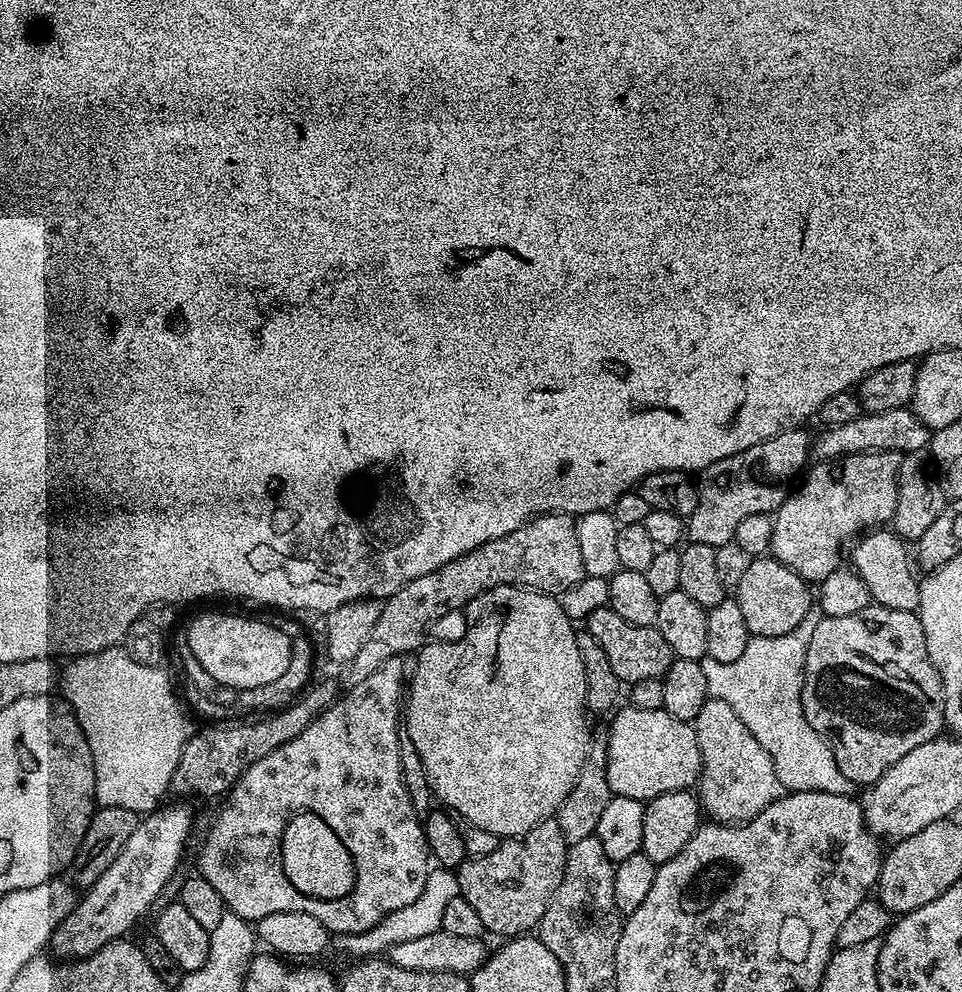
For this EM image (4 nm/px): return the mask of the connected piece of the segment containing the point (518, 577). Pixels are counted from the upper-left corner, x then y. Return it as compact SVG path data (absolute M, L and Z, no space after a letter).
M549 512L535 517L518 530L502 538L494 538L464 556L446 562L422 578L414 578L402 590L383 601L378 623L370 630L366 646L354 654L352 663L347 665L349 685L370 678L374 670L391 656L407 657L425 643L424 635L431 624L436 624L447 612L459 613L478 594L503 584L515 584L537 592L561 594L585 577L582 554L578 551L576 520L562 512Z

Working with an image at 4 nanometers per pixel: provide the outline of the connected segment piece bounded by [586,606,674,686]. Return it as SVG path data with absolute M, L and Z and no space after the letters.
M602 607L594 610L586 619L586 631L602 646L606 658L610 661L610 670L625 685L630 686L634 682L642 682L642 678L661 679L666 670L670 670L673 662L670 646L666 646L666 638L656 627L634 626L628 624L610 607Z

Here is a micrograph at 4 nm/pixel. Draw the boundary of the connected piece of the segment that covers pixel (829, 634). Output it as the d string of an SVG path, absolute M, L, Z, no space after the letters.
M873 603L858 610L858 614L846 614L846 618L824 616L806 650L802 710L806 722L832 745L838 770L842 770L854 786L875 784L898 758L906 758L914 746L937 739L941 735L940 728L945 727L944 687L934 662L930 662L919 615Z

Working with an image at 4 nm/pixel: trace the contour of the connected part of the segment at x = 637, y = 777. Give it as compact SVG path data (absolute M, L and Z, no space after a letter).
M622 708L611 717L612 729L606 732L608 763L604 769L613 796L647 802L663 792L691 789L700 779L700 751L695 727L689 721L674 718L663 708Z

